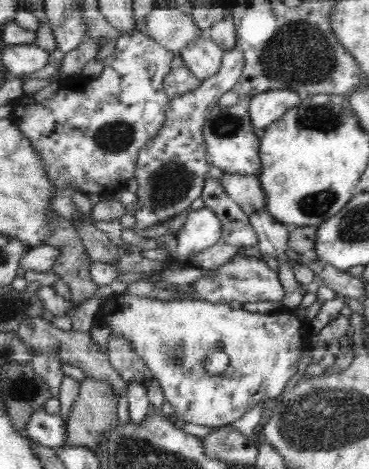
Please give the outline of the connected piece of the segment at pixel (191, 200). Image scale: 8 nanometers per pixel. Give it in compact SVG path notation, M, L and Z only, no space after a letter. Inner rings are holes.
M238 46L225 49L218 73L212 74L212 77L208 77L192 92L171 98L167 124L164 125L163 131L138 152L138 168L135 173L138 189L135 207L132 210L136 218L134 231L151 229L174 215L184 213L184 209L190 209L190 205L197 205L195 200L200 197L205 179L213 170L207 158L202 129L208 113L240 79L244 63L244 52Z

